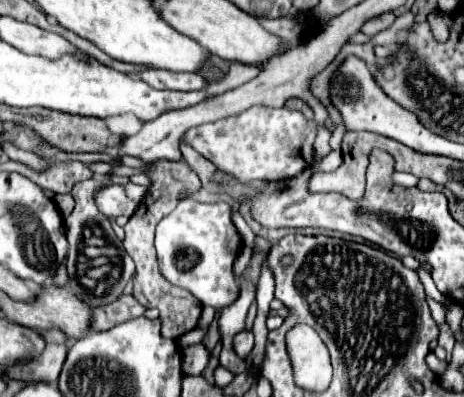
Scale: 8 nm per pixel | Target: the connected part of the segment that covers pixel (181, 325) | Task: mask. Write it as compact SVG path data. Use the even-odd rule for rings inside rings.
M158 161L156 167L148 173L148 177L152 179L152 187L140 201L140 205L134 211L134 215L130 217L130 221L124 225L124 233L126 233L124 249L136 263L136 273L132 277L134 297L144 307L156 307L160 311L160 319L162 319L162 335L176 339L198 327L198 321L202 315L202 305L200 305L200 301L196 301L196 297L192 297L192 293L188 293L180 287L174 287L170 281L166 281L160 275L158 263L156 263L156 251L154 251L154 227L162 217L166 217L178 205L178 201L182 201L186 195L198 191L198 175L184 161Z

